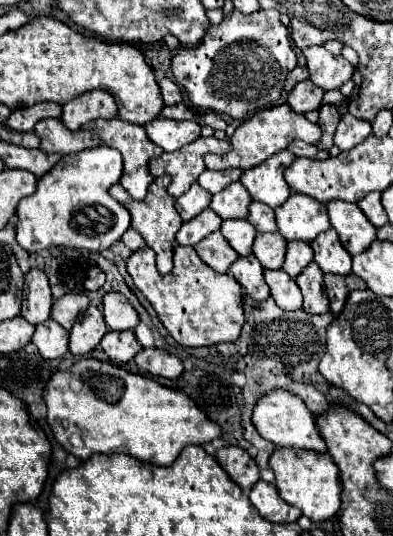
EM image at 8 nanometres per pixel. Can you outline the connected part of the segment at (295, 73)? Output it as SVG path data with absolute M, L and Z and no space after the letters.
M296 67L296 69L292 69L292 71L288 73L288 77L286 77L286 83L284 83L286 93L290 93L290 91L294 89L294 85L296 85L298 81L304 81L304 79L308 79L308 69L306 69L306 67Z

